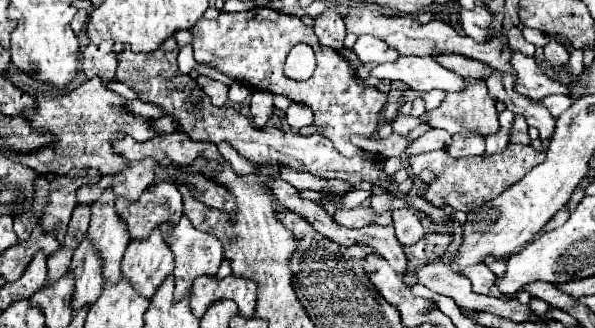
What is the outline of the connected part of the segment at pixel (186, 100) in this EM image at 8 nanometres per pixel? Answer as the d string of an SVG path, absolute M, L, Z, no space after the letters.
M172 37L162 45L162 49L156 49L152 53L124 51L122 55L118 55L116 81L122 81L128 87L132 87L140 95L142 101L152 101L158 107L162 107L166 111L166 115L178 117L180 131L184 131L194 141L212 141L214 145L226 141L242 157L246 157L254 165L272 165L276 169L286 165L286 167L290 167L294 171L308 171L308 173L312 173L314 177L320 177L320 179L350 181L354 187L358 187L362 181L368 181L368 183L372 183L376 187L382 187L382 189L390 191L392 195L398 193L398 197L402 197L416 211L422 211L432 223L436 223L436 225L450 223L450 215L444 209L434 207L432 203L428 203L422 197L416 197L416 195L410 195L410 193L402 195L398 191L398 185L394 185L390 181L390 175L384 173L384 169L382 169L384 157L382 155L366 153L366 155L356 155L356 157L344 157L334 149L332 141L328 137L322 137L320 133L300 135L300 133L294 133L294 131L280 131L276 127L256 129L236 109L232 109L232 107L228 107L228 109L214 107L210 103L210 97L198 87L198 83L190 75L182 75L178 71L176 57L178 57L178 47L176 47L176 41Z

